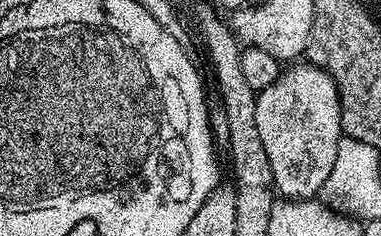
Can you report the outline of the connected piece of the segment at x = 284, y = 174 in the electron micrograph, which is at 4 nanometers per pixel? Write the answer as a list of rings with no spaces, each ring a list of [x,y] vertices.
[[[310,63],[284,68],[272,85],[258,90],[255,118],[261,147],[269,155],[276,194],[283,199],[314,198],[325,179],[329,179],[329,171],[333,171],[333,159],[337,159],[337,147],[343,137],[335,78],[328,70]]]

